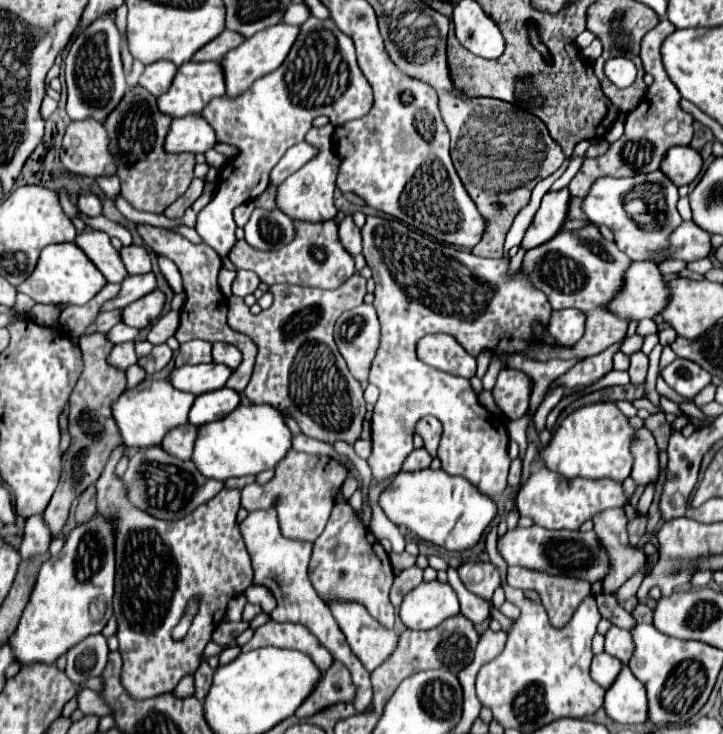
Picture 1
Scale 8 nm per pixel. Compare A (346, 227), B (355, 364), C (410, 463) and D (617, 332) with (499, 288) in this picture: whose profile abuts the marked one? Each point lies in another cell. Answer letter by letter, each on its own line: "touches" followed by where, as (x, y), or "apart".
A: touches (361, 240)
B: touches (379, 340)
C: touches (405, 458)
D: touches (537, 288)

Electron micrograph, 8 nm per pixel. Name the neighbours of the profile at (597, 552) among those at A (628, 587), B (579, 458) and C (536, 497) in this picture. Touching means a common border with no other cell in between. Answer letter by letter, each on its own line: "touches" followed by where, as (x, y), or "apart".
A: apart
B: apart
C: touches (555, 529)

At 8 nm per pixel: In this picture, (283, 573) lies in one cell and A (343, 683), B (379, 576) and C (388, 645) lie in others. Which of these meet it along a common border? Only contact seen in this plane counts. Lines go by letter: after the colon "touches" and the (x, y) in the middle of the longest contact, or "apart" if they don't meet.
A: touches (349, 675)
B: touches (310, 579)
C: touches (346, 639)

